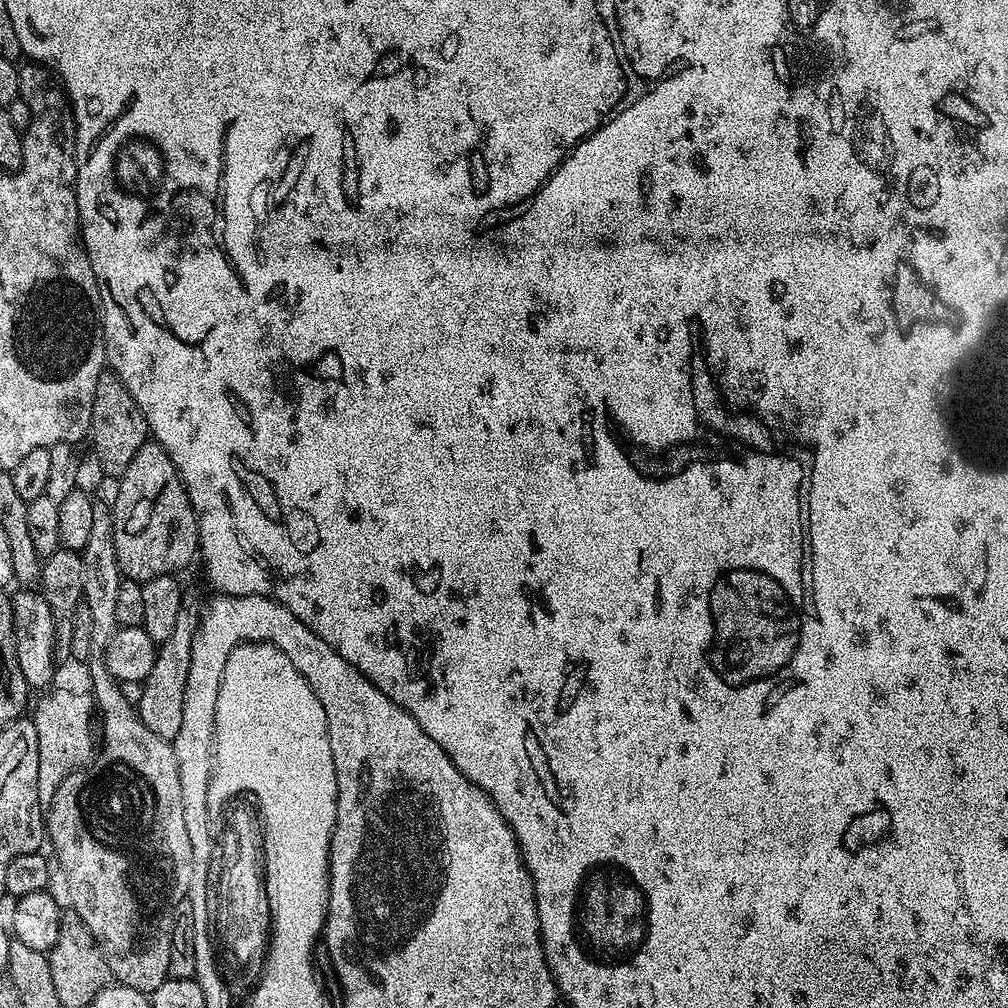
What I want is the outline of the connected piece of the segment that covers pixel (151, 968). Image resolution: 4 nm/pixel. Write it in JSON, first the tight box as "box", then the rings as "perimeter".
{"box":[46,771,169,994],"perimeter":[[[79,771],[69,774],[58,786],[52,804],[46,808],[46,840],[51,851],[60,853],[60,860],[63,860],[64,868],[67,868],[72,883],[72,891],[67,894],[67,899],[76,903],[72,911],[78,914],[78,918],[82,918],[82,922],[86,922],[90,934],[96,940],[96,945],[102,950],[111,979],[133,990],[151,994],[154,990],[158,990],[158,986],[162,986],[164,980],[169,979],[168,958],[143,953],[134,946],[135,904],[124,886],[124,863],[121,863],[119,856],[112,855],[112,852],[104,851],[104,848],[92,843],[92,839],[89,839],[86,831],[82,829],[79,812],[75,806],[76,796],[82,784],[80,775]]]}

